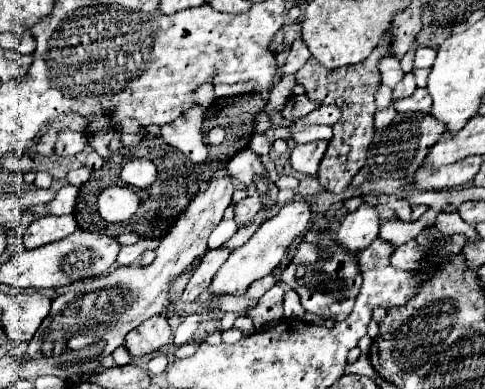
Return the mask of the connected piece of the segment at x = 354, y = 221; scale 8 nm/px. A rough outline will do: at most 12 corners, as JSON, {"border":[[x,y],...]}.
{"border":[[369,202],[343,218],[335,236],[357,254],[379,236]]}

